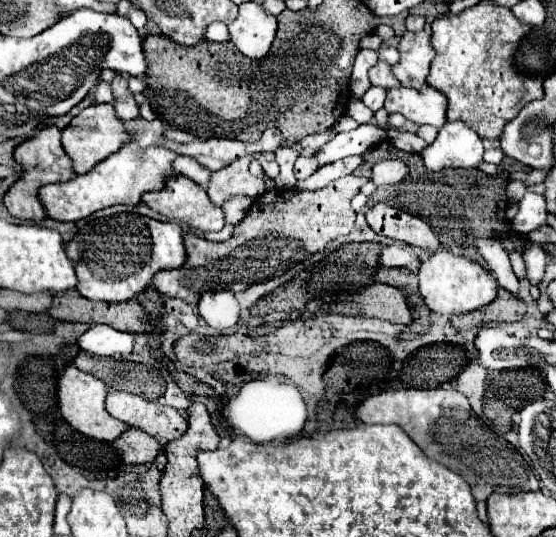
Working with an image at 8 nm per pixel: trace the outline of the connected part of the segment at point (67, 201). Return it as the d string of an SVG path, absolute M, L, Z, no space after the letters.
M131 140L119 152L99 162L99 166L95 166L91 172L83 176L75 176L73 180L63 182L63 184L43 186L39 190L39 198L45 206L47 216L53 220L61 220L61 222L75 222L75 220L87 218L89 214L101 208L115 206L115 204L137 206L145 192L161 190L163 184L167 184L167 178L177 174L173 170L175 158L177 154L173 150L167 150L163 146L141 148L135 140Z

